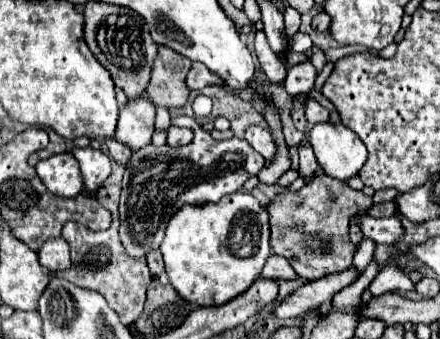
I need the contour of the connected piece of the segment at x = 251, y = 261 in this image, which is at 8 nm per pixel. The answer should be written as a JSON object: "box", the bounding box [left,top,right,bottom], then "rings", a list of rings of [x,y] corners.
{"box":[161,192,271,306],"rings":[[[235,192],[223,196],[217,204],[187,204],[177,210],[165,230],[165,240],[161,242],[161,254],[173,288],[185,300],[197,306],[221,306],[241,292],[245,292],[255,278],[261,276],[261,268],[271,254],[271,228],[269,212],[259,204],[259,200],[249,192]]]}

